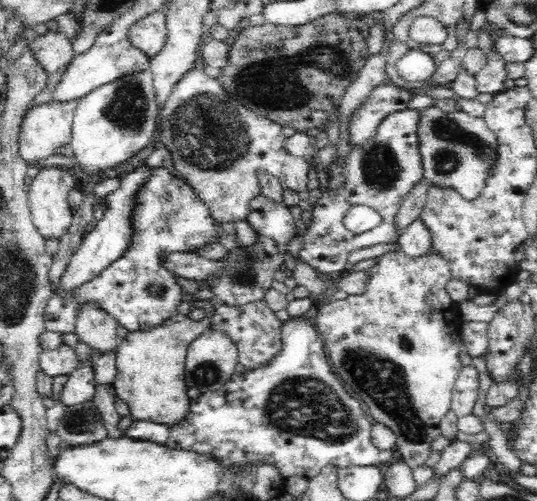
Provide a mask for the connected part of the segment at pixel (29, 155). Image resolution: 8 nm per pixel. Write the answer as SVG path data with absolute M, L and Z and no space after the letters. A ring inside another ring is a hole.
M79 99L70 102L50 101L32 107L25 114L18 134L18 146L20 156L29 166L38 164L38 160L44 160L48 156L54 156L58 146L71 144L71 128L78 101Z

